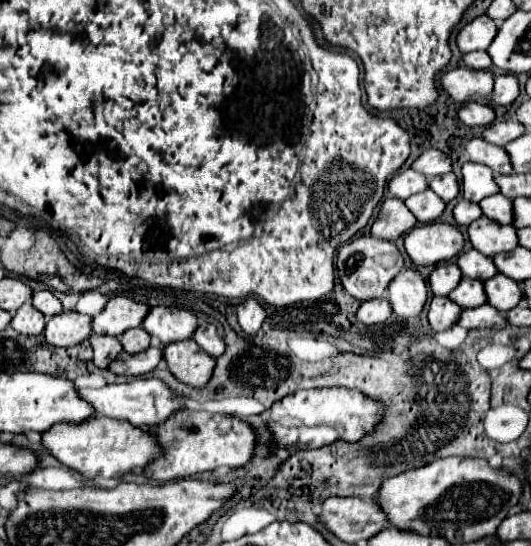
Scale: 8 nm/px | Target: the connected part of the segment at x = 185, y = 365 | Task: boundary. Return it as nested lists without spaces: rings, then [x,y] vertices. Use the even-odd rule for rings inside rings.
[[[191,338],[167,344],[163,356],[173,376],[193,388],[203,388],[215,368],[215,358],[207,356]]]

